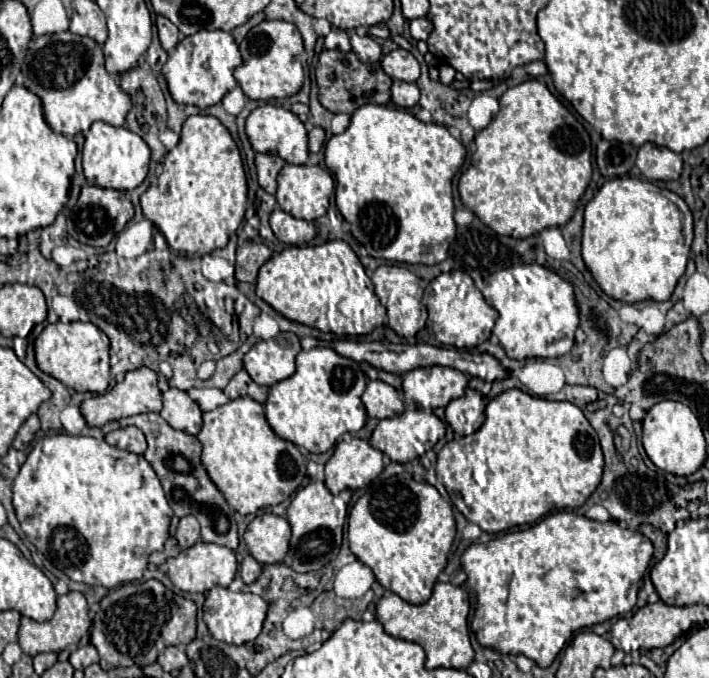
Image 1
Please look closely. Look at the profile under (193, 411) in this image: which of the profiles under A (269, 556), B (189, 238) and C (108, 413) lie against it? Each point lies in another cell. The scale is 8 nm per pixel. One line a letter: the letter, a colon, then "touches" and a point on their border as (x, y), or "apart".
A: apart
B: apart
C: touches (162, 402)

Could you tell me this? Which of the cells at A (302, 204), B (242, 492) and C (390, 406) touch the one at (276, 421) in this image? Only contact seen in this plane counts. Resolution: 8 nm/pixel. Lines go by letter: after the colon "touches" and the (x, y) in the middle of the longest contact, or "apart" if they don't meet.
A: apart
B: touches (274, 431)
C: touches (362, 400)

